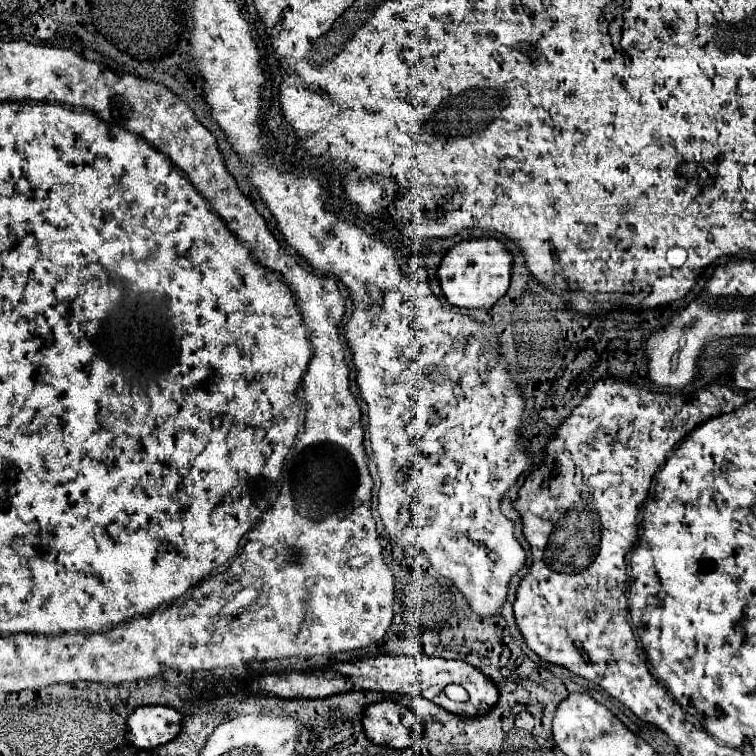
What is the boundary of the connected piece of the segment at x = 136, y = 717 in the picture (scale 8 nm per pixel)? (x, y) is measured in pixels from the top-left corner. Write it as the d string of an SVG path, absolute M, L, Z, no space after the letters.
M148 705L144 709L136 709L132 717L128 717L128 741L138 749L156 749L172 741L182 731L184 715L166 705Z

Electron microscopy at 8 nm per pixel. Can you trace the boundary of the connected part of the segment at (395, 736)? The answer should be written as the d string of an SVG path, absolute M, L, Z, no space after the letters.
M378 701L364 711L364 733L376 745L406 749L412 743L410 729L416 723L416 713L396 701Z

